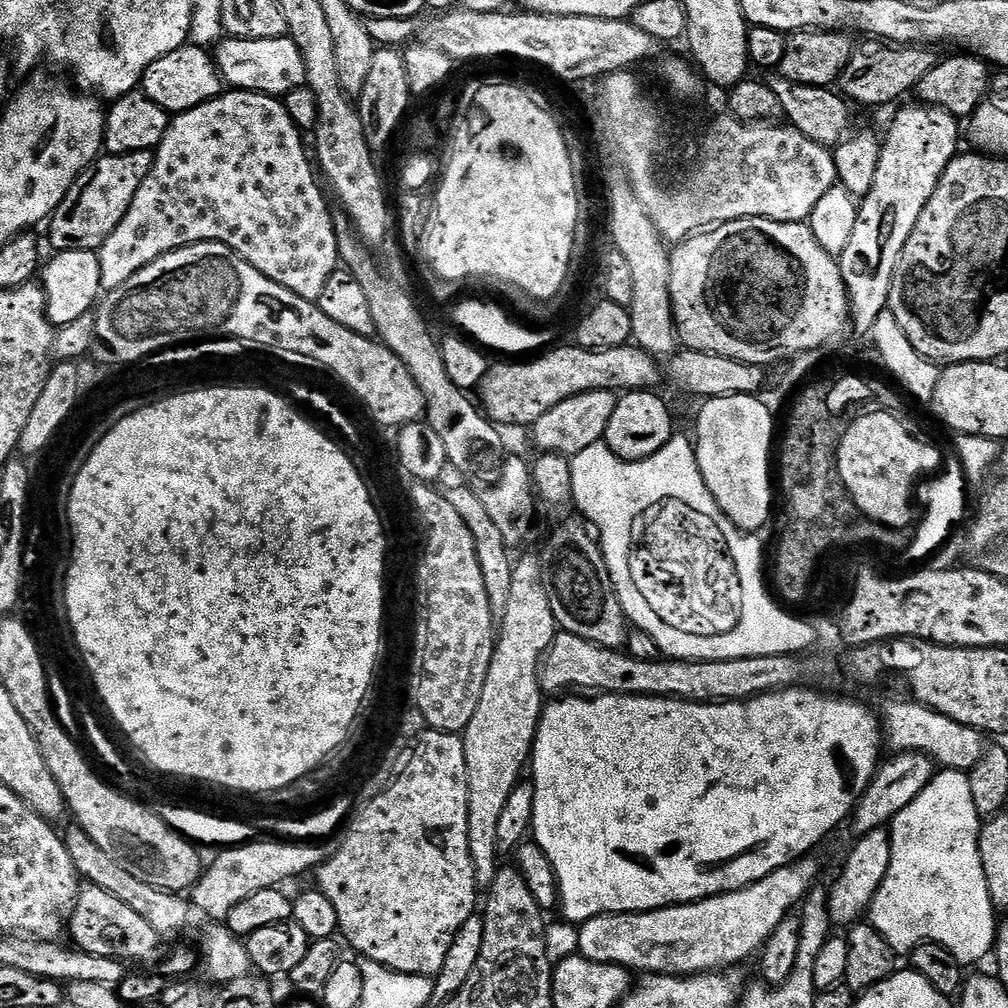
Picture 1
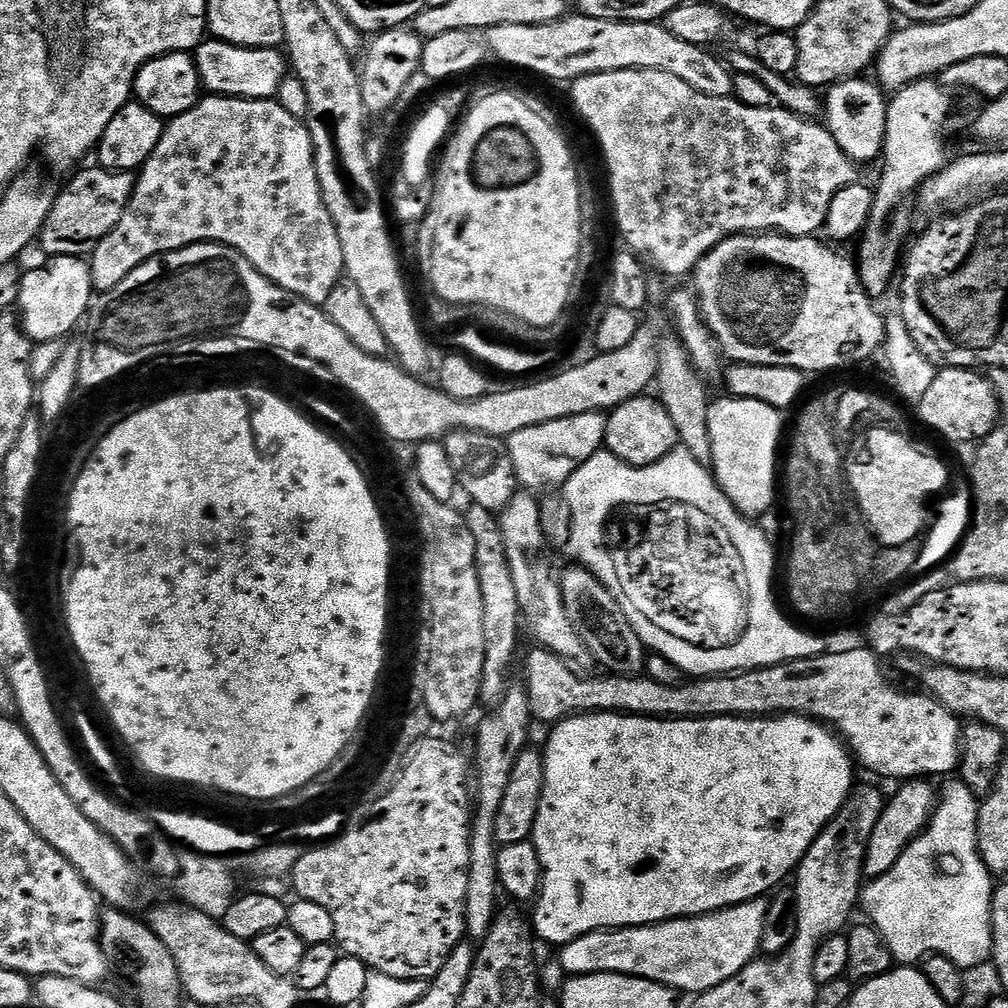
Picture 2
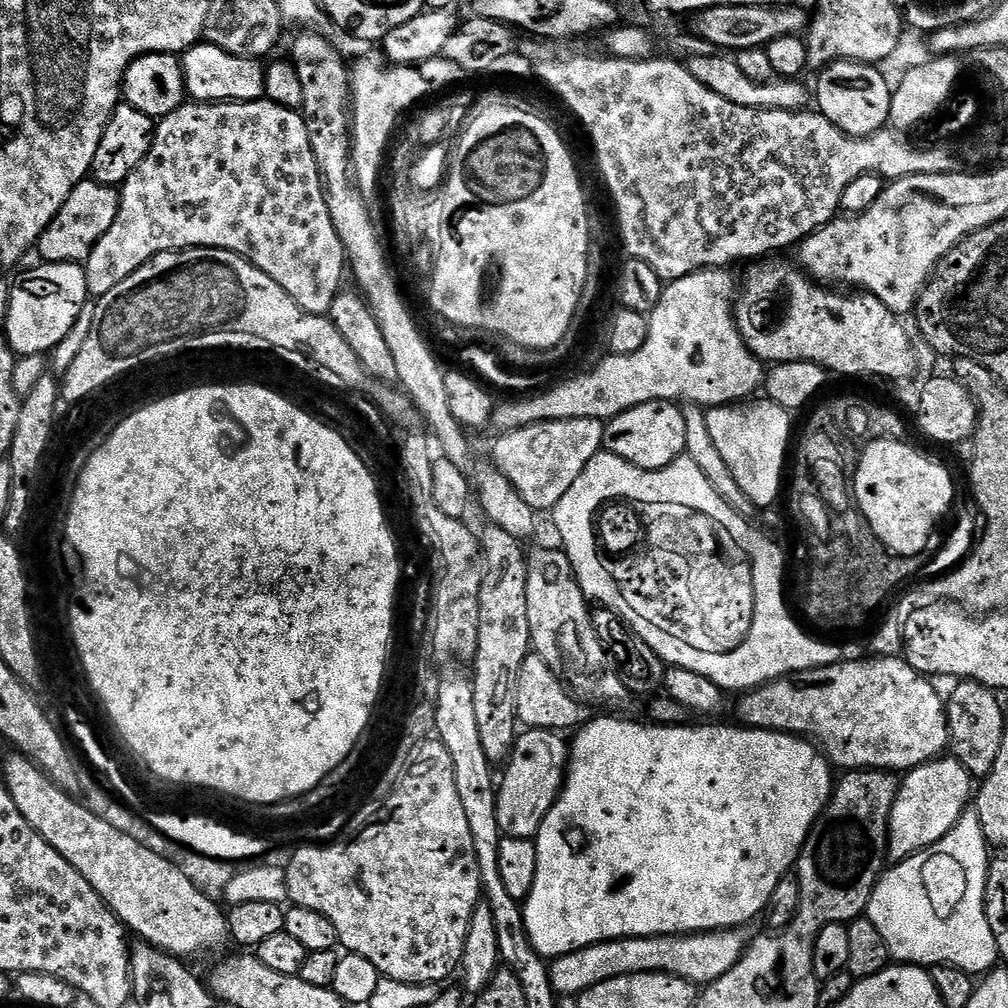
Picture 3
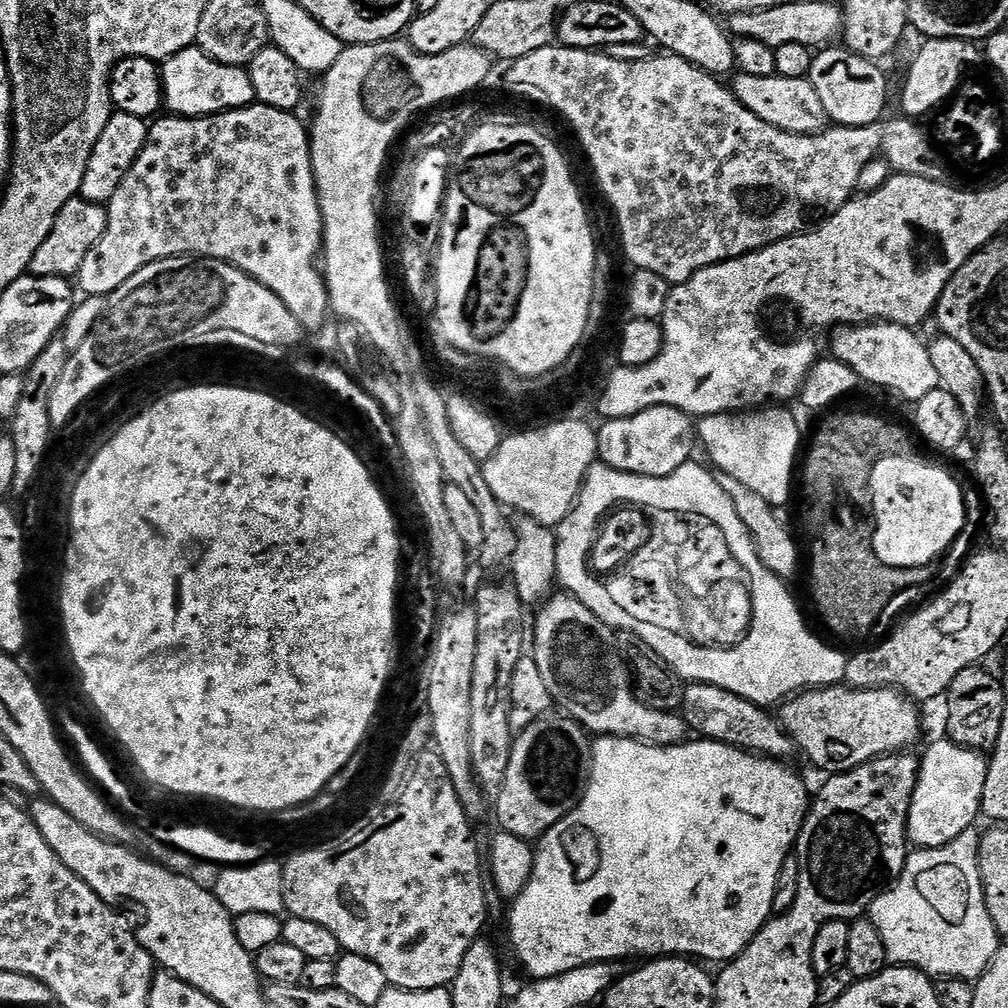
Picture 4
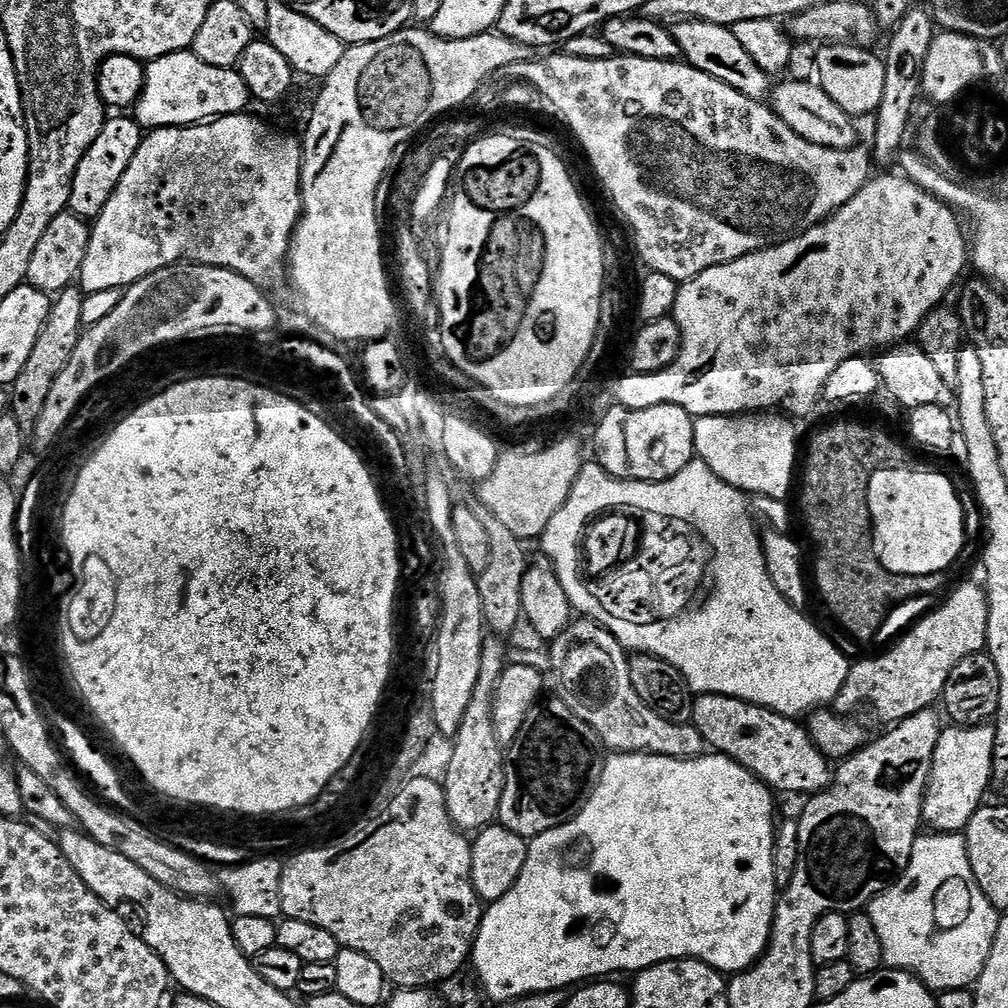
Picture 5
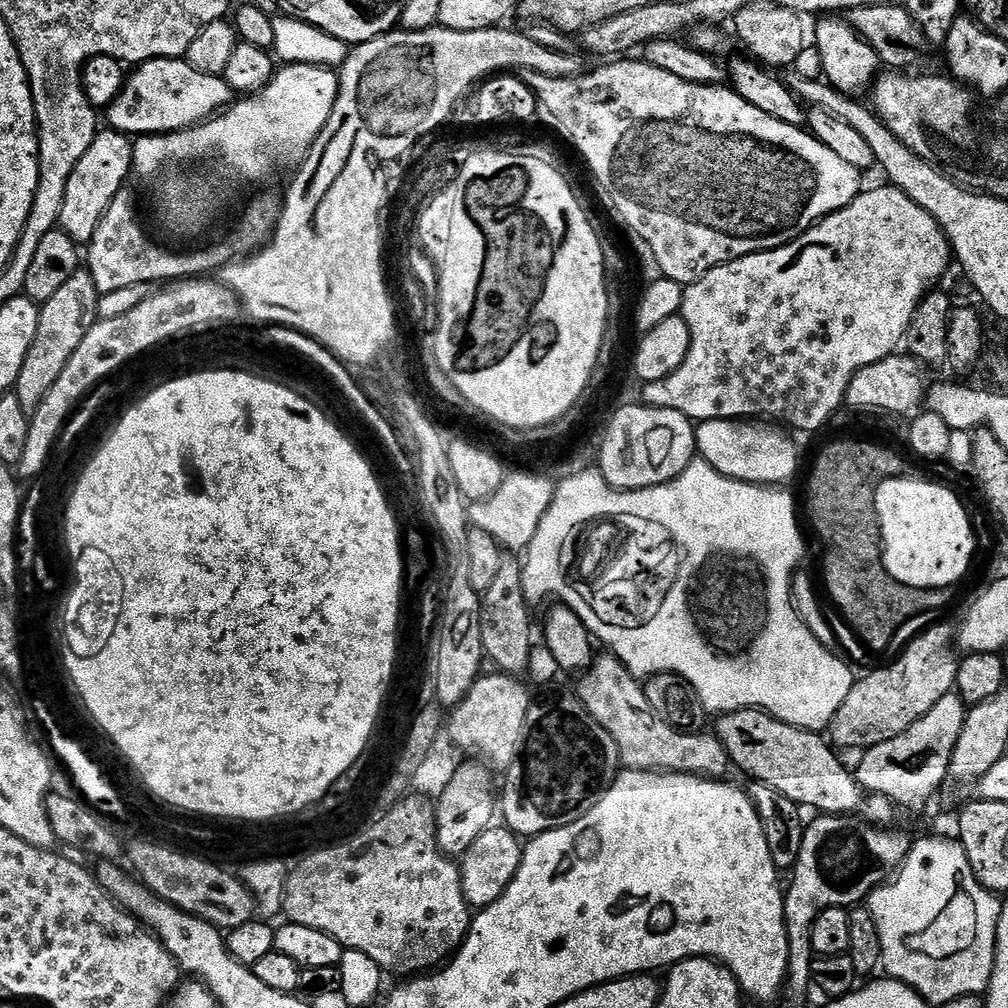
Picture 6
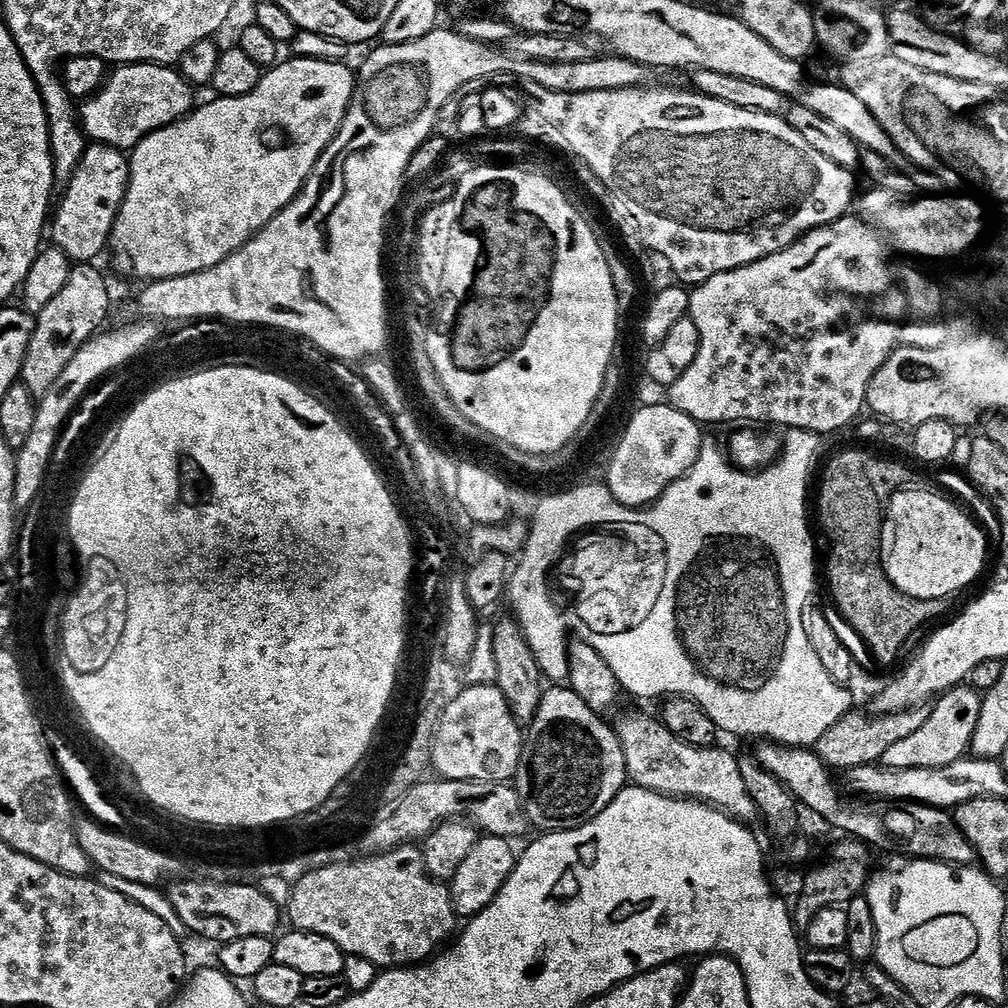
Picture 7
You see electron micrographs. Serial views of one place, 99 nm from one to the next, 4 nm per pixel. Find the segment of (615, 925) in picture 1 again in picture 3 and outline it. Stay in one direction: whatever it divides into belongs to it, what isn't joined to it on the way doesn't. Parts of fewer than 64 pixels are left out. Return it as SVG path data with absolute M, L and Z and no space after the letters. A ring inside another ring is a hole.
M736 930L722 932L698 932L694 936L647 936L607 940L594 946L586 946L577 952L555 957L548 973L557 997L579 998L586 990L598 986L598 982L639 972L665 972L678 978L686 978L697 986L712 984L722 974L736 965L744 954L746 940Z

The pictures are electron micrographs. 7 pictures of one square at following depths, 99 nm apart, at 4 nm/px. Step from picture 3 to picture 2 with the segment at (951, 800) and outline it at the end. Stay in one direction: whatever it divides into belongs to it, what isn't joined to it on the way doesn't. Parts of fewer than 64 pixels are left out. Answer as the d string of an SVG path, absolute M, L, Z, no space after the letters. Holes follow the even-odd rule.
M913 778L901 783L900 788L893 796L887 797L882 818L878 818L878 826L874 826L874 834L870 834L868 839L868 849L864 859L865 877L875 878L886 874L898 862L898 858L910 846L910 842L915 840L925 828L928 827L929 820L936 810L938 803L938 792L931 788L929 781L924 778Z

